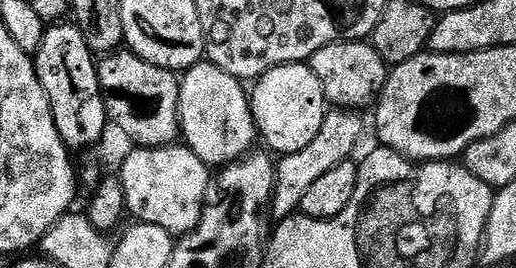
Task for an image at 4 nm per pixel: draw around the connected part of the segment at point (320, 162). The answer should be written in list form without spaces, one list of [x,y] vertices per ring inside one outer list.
[[[330,109],[323,120],[323,128],[319,128],[319,136],[315,136],[315,140],[311,140],[311,144],[307,144],[303,152],[284,155],[276,163],[277,175],[273,185],[271,207],[274,219],[292,218],[300,211],[303,195],[311,188],[311,184],[315,184],[315,180],[320,180],[325,173],[331,172],[331,168],[354,157],[353,149],[360,144],[361,137],[365,134],[365,122],[359,115],[360,113],[352,110]]]

